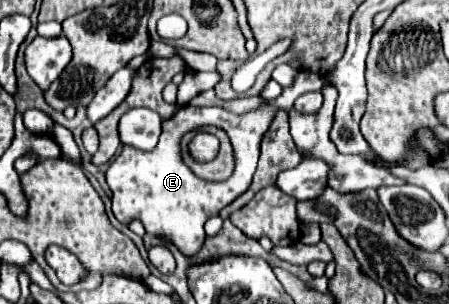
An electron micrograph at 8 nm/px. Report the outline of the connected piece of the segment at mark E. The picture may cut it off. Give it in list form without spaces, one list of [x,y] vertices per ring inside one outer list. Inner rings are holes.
[[[300,70],[296,74],[294,86],[284,88],[282,94],[276,100],[270,100],[266,106],[242,116],[230,114],[218,106],[212,106],[212,108],[182,106],[172,118],[164,120],[162,136],[154,150],[144,152],[134,146],[124,146],[122,152],[110,162],[110,168],[106,170],[106,182],[112,190],[114,216],[126,226],[132,220],[140,220],[150,236],[156,236],[166,244],[174,244],[184,256],[192,258],[194,254],[200,252],[206,240],[206,234],[204,234],[206,220],[212,216],[218,216],[218,212],[224,206],[232,204],[252,184],[252,176],[256,172],[256,162],[260,154],[260,138],[264,136],[264,130],[268,130],[272,122],[272,114],[276,114],[278,108],[290,110],[298,96],[312,90],[320,90],[322,84],[324,84],[324,78],[320,74]],[[202,126],[218,126],[230,138],[230,144],[234,150],[234,172],[228,180],[222,180],[222,182],[202,180],[182,160],[180,138],[186,132],[198,130]]]

